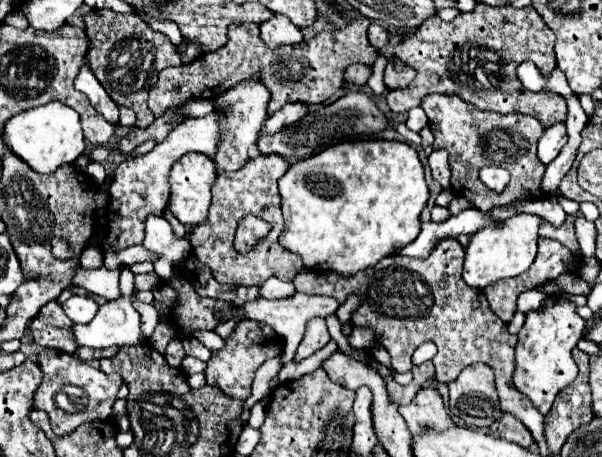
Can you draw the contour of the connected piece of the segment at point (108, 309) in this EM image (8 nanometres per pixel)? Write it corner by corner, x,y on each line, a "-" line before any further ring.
122,268
120,274
120,290
122,298
118,304
104,304
100,306
94,322
86,326
74,324
74,336
78,346
90,346
90,348
108,348
108,346
144,346
148,340
140,330
140,314
130,306
130,294
134,294
134,274
128,268

